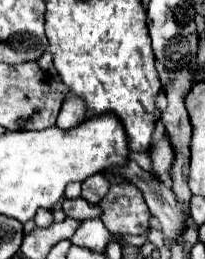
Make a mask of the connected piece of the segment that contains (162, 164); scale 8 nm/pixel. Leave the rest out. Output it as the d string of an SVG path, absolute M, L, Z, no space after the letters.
M166 133L154 145L150 159L152 159L152 175L156 175L156 179L160 181L162 173L170 171L170 165L174 165L174 147L170 145L170 139L166 137Z

